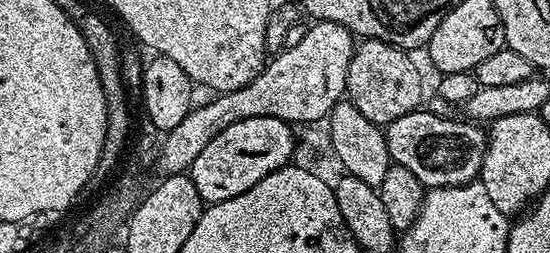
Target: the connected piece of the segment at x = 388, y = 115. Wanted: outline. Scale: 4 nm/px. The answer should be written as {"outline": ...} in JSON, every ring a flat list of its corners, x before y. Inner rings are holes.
{"outline":[[361,39,353,48,351,65,347,69,347,81,345,82,345,95,347,99,359,109,368,121,378,125,387,125,391,121,399,121,407,113,418,110,421,103,421,71,417,68,414,56,400,47,384,43,378,39]]}

